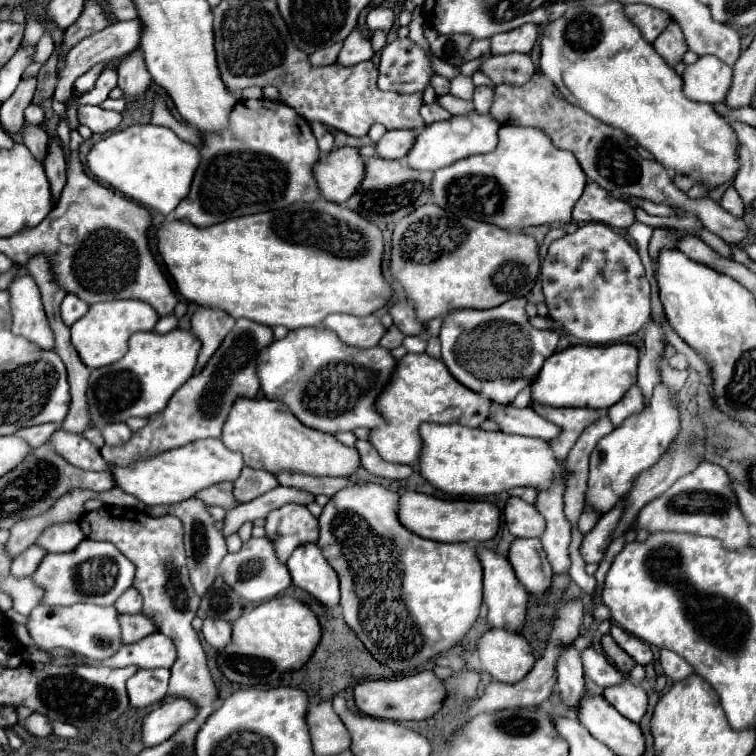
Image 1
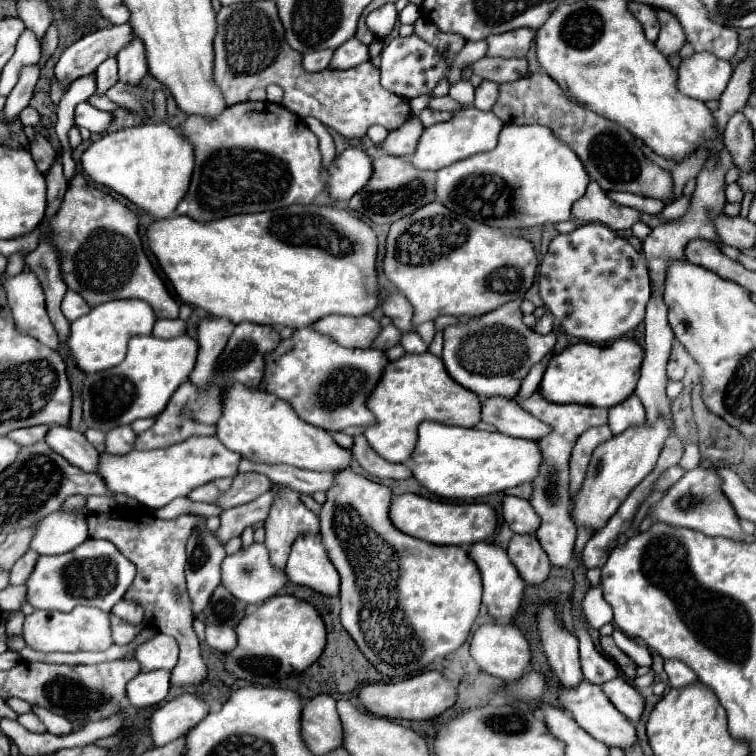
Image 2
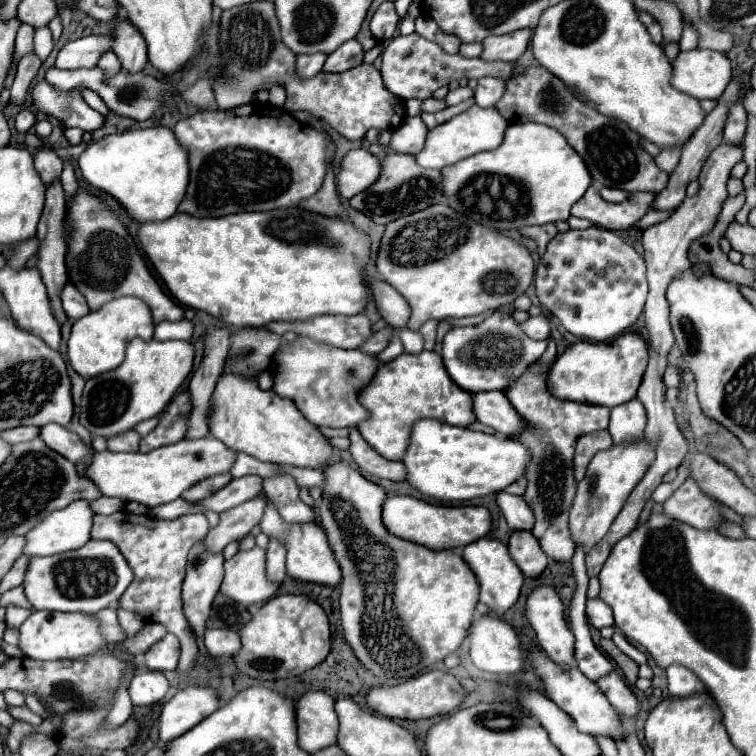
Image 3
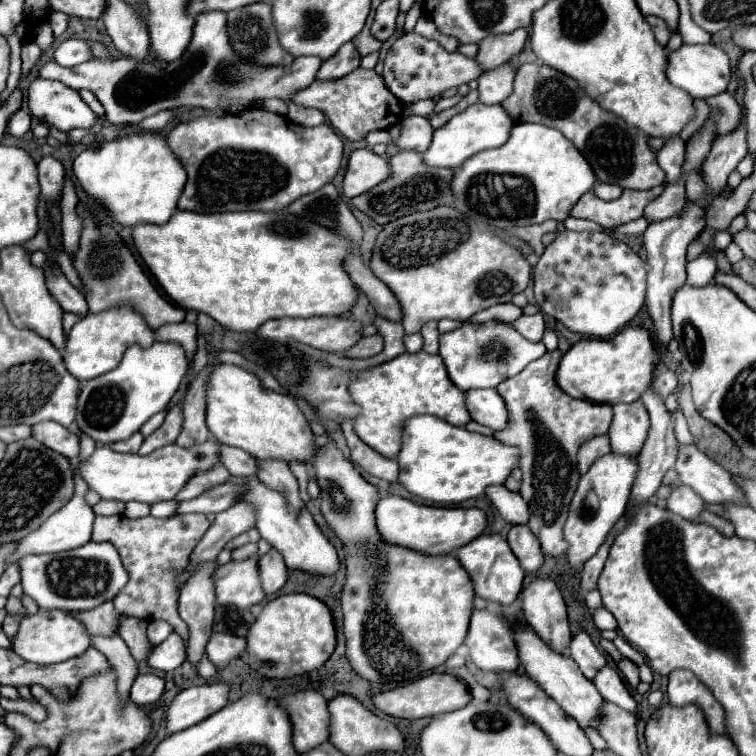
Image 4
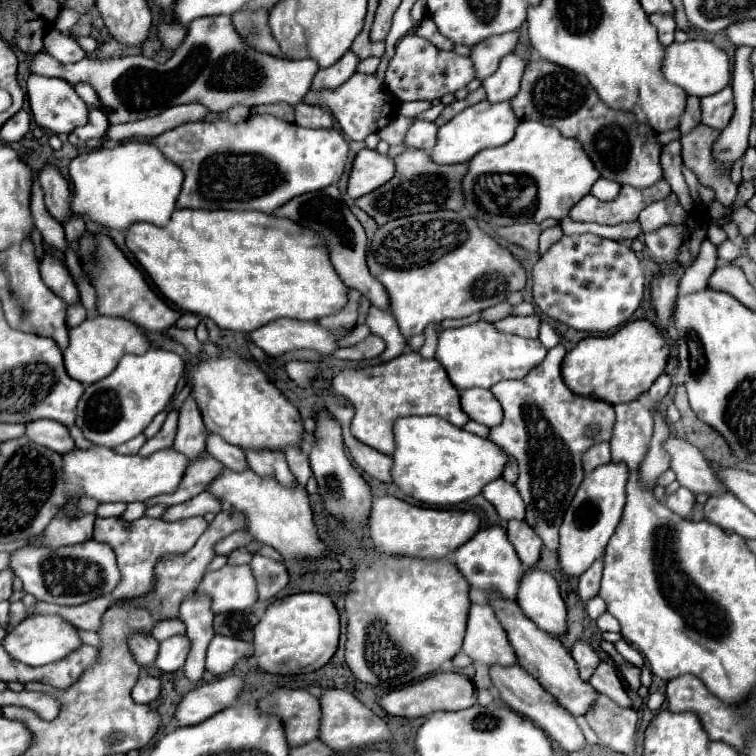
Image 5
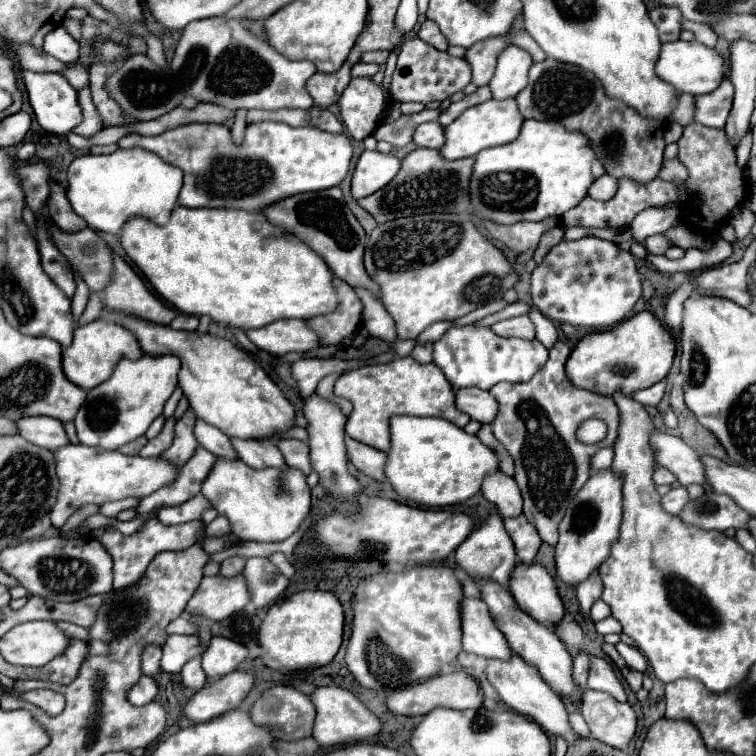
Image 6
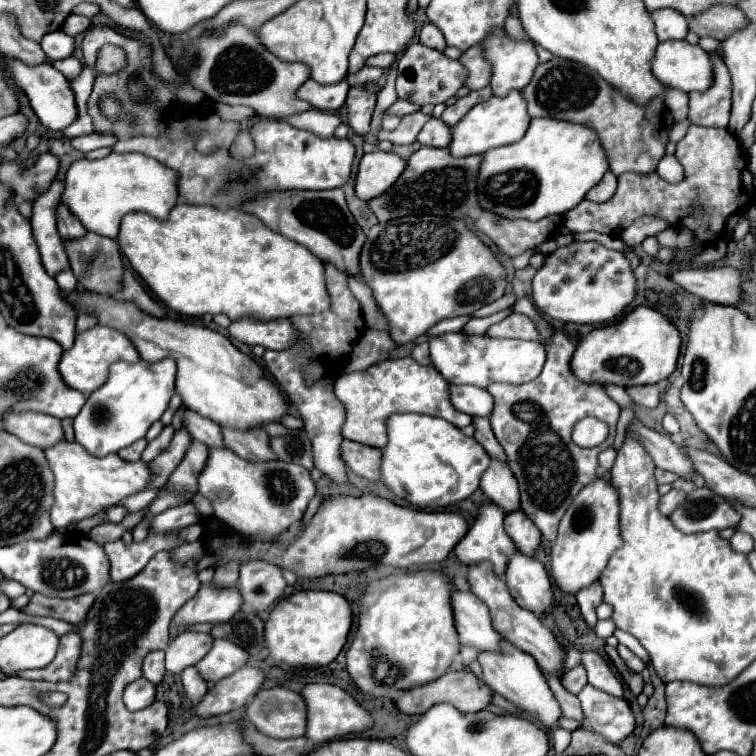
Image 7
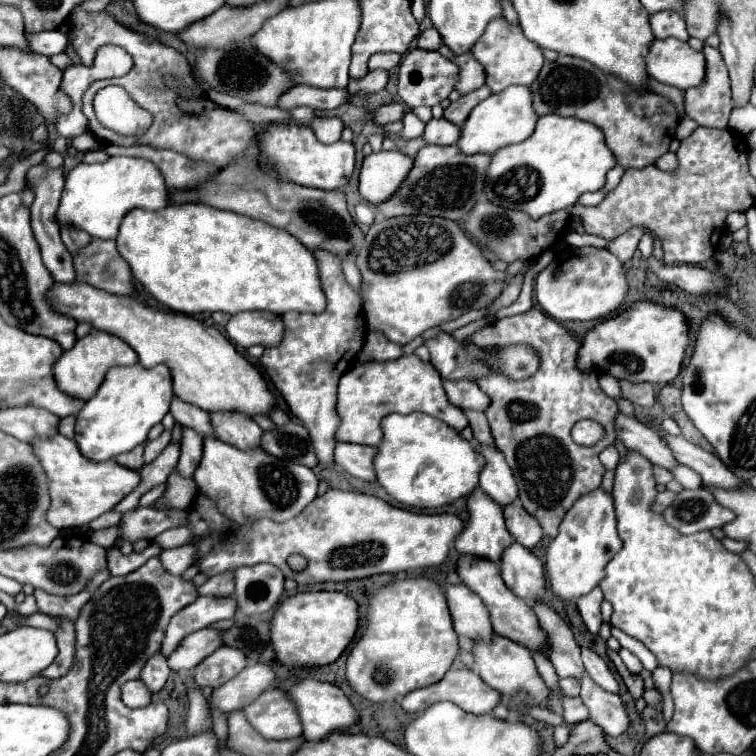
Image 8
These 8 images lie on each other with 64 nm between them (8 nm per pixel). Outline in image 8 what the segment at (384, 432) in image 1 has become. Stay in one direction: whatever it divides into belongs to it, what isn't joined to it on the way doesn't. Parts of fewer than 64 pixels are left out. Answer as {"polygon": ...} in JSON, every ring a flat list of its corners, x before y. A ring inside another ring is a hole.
{"polygon":[[408,354,388,362,358,362,352,366,338,384,338,402,336,412,340,416,340,426,336,430,336,439,352,444,368,444,378,446,382,440,380,420,392,412,410,414,410,412,426,412,454,430,462,430,468,426,468,420,460,408,456,408,444,388,442,378,432,368,430,362,420,360,416,354]]}

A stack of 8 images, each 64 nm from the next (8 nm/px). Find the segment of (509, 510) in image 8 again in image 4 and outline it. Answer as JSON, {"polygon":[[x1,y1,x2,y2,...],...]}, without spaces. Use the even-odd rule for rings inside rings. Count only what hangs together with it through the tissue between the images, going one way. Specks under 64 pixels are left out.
{"polygon":[[512,526,508,532,508,544,514,556,520,560,524,572,538,572,544,562,544,554,540,550,540,542,532,536,528,526]]}

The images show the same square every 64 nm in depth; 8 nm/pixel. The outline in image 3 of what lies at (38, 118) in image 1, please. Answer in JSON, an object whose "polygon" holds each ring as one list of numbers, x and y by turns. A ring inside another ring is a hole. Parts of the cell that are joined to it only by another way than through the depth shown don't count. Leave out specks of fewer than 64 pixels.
{"polygon":[[20,110,18,112,18,116,16,116,16,124,14,124,14,128,18,130,18,132,28,132,32,126,34,126,34,114,32,112,28,112,28,110]]}

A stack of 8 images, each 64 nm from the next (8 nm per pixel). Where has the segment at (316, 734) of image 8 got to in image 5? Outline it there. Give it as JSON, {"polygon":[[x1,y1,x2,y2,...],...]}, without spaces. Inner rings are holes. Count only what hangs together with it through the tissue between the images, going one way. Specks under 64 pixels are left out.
{"polygon":[[330,688,320,696,320,708,322,708,322,718,320,718,320,742,328,744,334,752,348,752,348,750,362,750,370,744,384,742,390,738,388,724,372,714,358,698,354,698,350,692,342,688]]}

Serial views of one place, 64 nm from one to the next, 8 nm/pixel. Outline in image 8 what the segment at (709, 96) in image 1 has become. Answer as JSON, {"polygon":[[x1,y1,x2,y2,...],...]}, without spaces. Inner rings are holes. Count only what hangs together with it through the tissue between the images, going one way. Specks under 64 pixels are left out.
{"polygon":[[656,38,652,40,644,60,646,72,662,84,686,90,698,86,704,80,704,54,692,50,688,42,676,38]]}

